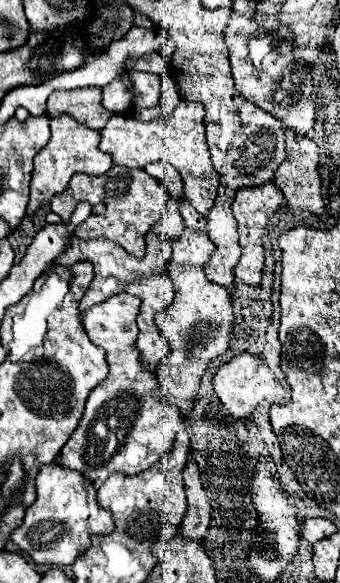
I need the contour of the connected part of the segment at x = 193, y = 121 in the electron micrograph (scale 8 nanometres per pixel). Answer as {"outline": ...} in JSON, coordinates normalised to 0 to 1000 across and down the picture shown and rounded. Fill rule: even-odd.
{"outline":[[[532,172],[509,196],[479,196],[444,209],[403,206],[391,196],[338,196],[321,202],[315,216],[291,223],[297,261],[332,268],[332,278],[368,288],[426,288],[444,278],[497,278],[515,285],[538,305],[544,340],[562,353],[603,370],[626,353],[638,336],[638,295],[621,285],[609,244],[603,244],[603,213],[597,213],[597,182],[579,175]]]}

